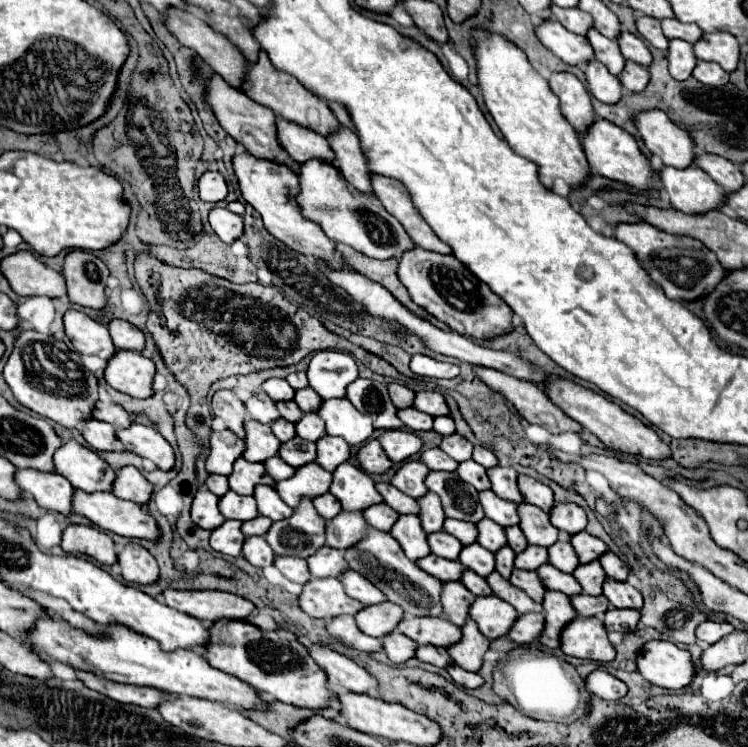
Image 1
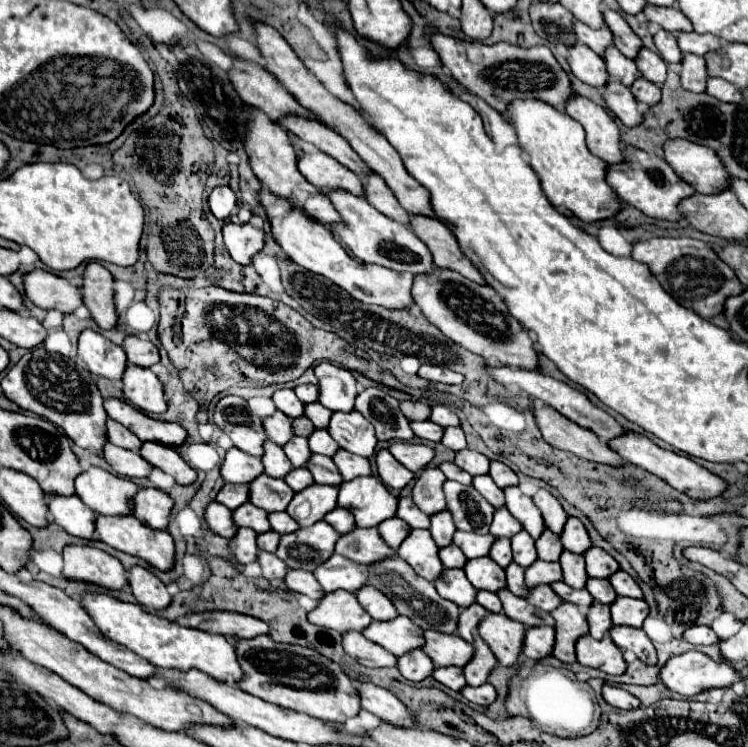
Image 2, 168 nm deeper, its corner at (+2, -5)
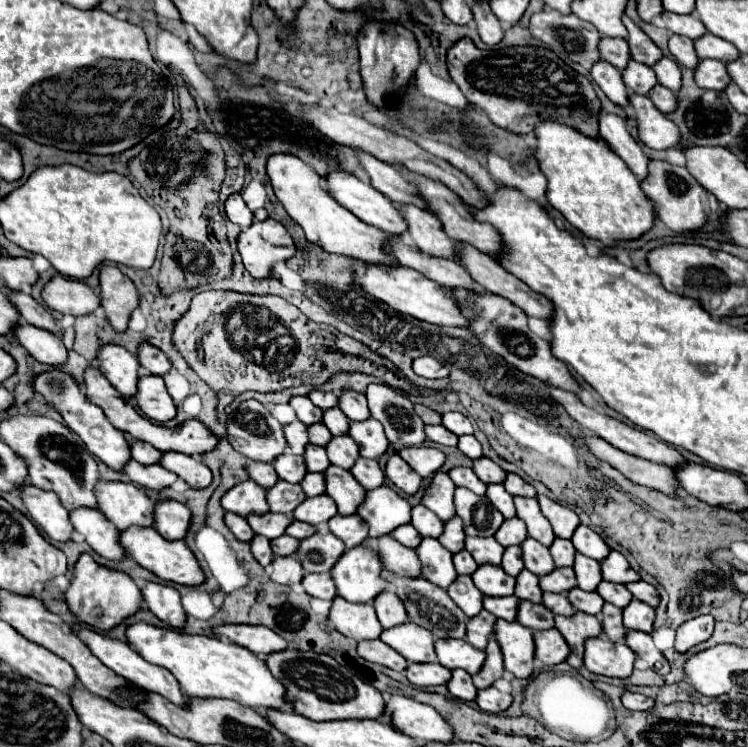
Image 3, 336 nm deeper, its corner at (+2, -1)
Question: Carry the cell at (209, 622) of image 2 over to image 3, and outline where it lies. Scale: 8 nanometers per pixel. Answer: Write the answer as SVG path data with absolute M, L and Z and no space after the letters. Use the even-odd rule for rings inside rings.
M227 625L225 629L217 629L217 637L219 639L225 637L231 643L237 643L257 655L271 655L271 653L287 649L287 641L281 639L277 633L273 633L267 627Z

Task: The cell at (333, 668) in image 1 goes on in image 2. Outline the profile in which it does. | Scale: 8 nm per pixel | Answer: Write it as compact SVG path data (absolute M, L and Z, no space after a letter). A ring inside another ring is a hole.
M355 681L355 689L361 699L361 709L367 709L393 725L413 725L413 711L403 707L389 689L373 685L371 681Z

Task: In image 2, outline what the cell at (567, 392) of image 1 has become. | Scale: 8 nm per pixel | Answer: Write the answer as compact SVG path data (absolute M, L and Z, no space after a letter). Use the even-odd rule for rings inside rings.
M625 431L617 437L613 437L611 441L607 441L607 445L619 455L623 457L625 461L665 479L673 489L681 491L681 493L687 493L689 497L693 499L711 499L711 497L717 497L725 491L725 481L719 479L717 475L709 473L705 467L697 465L693 459L685 457L685 455L679 455L675 451L667 451L667 449L661 449L659 445L655 445L651 439L647 439L645 435L641 433L635 433L635 431Z

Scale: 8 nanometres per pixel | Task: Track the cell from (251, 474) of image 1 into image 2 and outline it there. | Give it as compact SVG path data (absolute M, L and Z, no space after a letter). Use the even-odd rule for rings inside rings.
M259 475L249 483L249 501L255 507L271 511L285 511L293 497L293 489L283 481L269 475Z

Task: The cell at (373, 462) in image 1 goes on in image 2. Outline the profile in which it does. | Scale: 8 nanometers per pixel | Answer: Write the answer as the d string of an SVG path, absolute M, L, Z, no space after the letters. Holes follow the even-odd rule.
M387 449L377 451L377 455L375 455L375 465L377 465L377 475L379 475L379 479L381 479L387 487L401 489L401 487L405 487L405 485L413 479L413 473L411 473L409 469L405 469L401 463L397 463L395 457L393 457Z

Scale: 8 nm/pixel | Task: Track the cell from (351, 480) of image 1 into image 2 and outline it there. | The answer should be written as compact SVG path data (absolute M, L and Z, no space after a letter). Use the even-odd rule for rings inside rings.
M355 477L339 485L339 507L353 513L357 527L375 527L395 515L397 499L375 477Z

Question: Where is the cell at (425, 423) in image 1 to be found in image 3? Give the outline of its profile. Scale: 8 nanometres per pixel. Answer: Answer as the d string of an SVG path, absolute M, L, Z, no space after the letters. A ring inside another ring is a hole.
M427 425L427 427L425 427L425 433L427 433L427 437L429 437L431 441L435 441L435 443L439 443L439 445L457 447L459 437L453 435L453 433L449 433L443 425Z

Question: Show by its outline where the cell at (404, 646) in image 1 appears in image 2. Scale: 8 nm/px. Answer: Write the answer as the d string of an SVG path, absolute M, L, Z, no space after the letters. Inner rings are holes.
M411 649L405 655L397 657L397 669L405 679L421 681L433 673L435 665L429 661L429 657L425 657L421 649Z

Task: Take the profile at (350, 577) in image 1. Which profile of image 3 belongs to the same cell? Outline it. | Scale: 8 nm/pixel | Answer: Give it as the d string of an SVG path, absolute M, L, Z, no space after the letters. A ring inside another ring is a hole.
M381 593L381 597L377 597L377 601L373 603L377 609L377 617L383 625L383 629L391 629L395 625L407 623L407 609L401 603L401 599L395 593Z

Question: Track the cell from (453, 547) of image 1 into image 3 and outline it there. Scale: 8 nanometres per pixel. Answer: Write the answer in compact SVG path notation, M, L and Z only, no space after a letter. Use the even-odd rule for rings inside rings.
M461 551L461 553L455 553L453 555L453 563L455 563L455 569L459 575L473 575L477 571L477 563L475 559L471 557L469 551Z

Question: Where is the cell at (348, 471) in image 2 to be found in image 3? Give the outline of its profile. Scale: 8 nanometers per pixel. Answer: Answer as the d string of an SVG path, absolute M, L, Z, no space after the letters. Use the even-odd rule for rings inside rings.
M359 457L357 459L357 465L353 465L353 475L355 479L367 489L377 489L385 483L385 473L381 471L379 463L375 459L365 459L365 457Z

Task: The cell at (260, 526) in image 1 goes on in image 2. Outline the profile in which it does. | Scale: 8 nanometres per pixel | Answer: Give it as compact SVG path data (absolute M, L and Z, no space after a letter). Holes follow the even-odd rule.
M267 531L267 533L259 533L257 535L257 547L263 551L275 551L277 549L277 541L281 535L277 535L275 531Z

